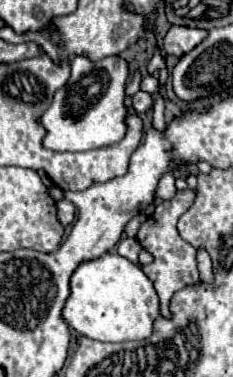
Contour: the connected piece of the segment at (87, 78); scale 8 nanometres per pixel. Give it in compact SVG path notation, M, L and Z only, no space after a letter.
M75 55L71 59L71 77L65 87L61 87L55 93L55 99L51 107L43 113L41 123L47 129L45 137L45 147L53 151L89 151L89 149L99 149L105 145L111 145L125 135L125 85L127 85L127 75L129 75L129 65L123 57L105 57L97 63L91 59L85 59L83 55Z

